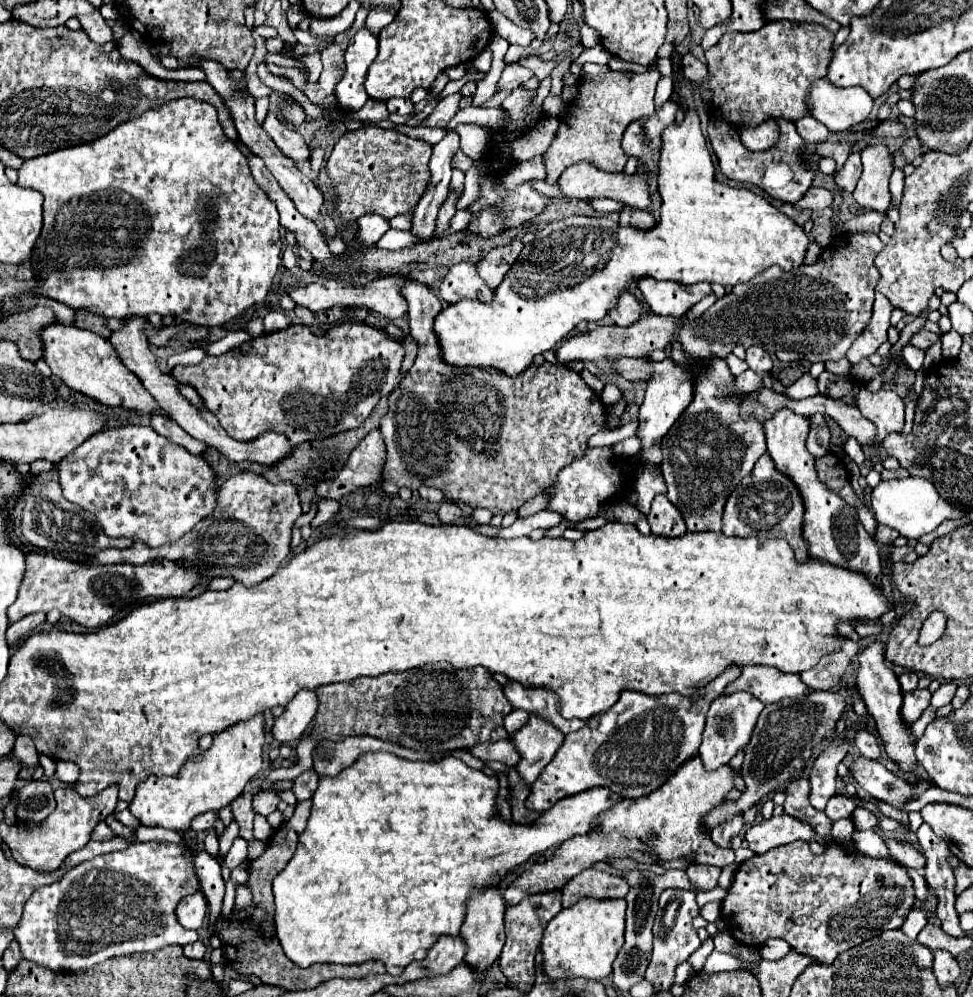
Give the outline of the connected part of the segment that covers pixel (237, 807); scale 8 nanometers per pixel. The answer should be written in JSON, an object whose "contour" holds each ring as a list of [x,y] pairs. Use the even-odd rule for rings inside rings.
{"contour":[[[241,793],[233,803],[233,815],[239,817],[239,837],[245,839],[245,841],[251,841],[253,839],[253,807],[251,807],[251,799],[253,795],[251,793]]]}

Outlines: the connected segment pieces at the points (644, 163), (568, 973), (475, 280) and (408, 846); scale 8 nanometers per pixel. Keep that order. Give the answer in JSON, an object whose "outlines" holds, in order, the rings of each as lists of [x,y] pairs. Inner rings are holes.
{"outlines":[[[[667,101],[659,111],[651,117],[633,121],[623,135],[623,149],[629,157],[637,157],[639,165],[651,173],[659,167],[659,147],[661,147],[661,131],[675,121],[677,105]]],[[[581,899],[573,907],[557,913],[545,927],[541,939],[543,971],[549,981],[557,979],[595,979],[601,981],[611,973],[613,961],[623,947],[625,933],[625,899]]],[[[457,263],[449,267],[445,277],[439,281],[437,291],[447,303],[457,303],[459,299],[479,299],[489,303],[493,299],[493,291],[477,275],[473,263]]],[[[375,751],[375,753],[367,753],[367,755],[359,757],[351,767],[343,769],[337,777],[321,777],[319,787],[313,795],[313,809],[311,809],[307,829],[299,837],[299,847],[297,847],[293,859],[287,863],[287,867],[273,881],[277,939],[281,941],[285,955],[299,967],[309,967],[313,963],[355,965],[355,963],[381,959],[387,967],[387,973],[401,973],[411,961],[425,959],[429,947],[433,947],[433,943],[441,935],[449,935],[449,937],[459,935],[459,927],[467,913],[467,901],[475,887],[481,889],[481,887],[501,885],[503,879],[513,875],[533,855],[541,855],[545,849],[561,845],[569,837],[587,835],[593,819],[601,811],[613,807],[621,799],[619,795],[615,795],[613,791],[609,791],[605,787],[595,787],[585,793],[577,793],[577,795],[561,799],[551,809],[542,813],[533,825],[519,825],[519,823],[507,823],[497,815],[497,809],[495,809],[497,793],[499,793],[497,777],[489,777],[483,771],[471,769],[457,757],[445,757],[439,763],[431,763],[431,761],[405,761],[393,753]]]]}

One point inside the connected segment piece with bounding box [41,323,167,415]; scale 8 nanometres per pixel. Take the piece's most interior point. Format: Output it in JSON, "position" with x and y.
{"position":[84,361]}

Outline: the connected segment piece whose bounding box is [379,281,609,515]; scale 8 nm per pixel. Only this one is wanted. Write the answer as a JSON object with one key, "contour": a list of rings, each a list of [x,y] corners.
{"contour":[[[405,281],[401,293],[409,303],[411,337],[419,351],[415,365],[389,395],[389,413],[381,419],[379,427],[387,447],[387,461],[383,467],[383,491],[387,495],[397,495],[399,487],[419,489],[423,483],[425,487],[439,489],[447,501],[465,503],[473,509],[483,507],[493,515],[507,515],[549,487],[563,467],[581,459],[591,435],[609,429],[601,397],[585,385],[579,373],[565,365],[531,365],[515,379],[495,369],[447,365],[441,359],[433,333],[433,319],[443,309],[439,297],[431,287],[415,281]]]}

